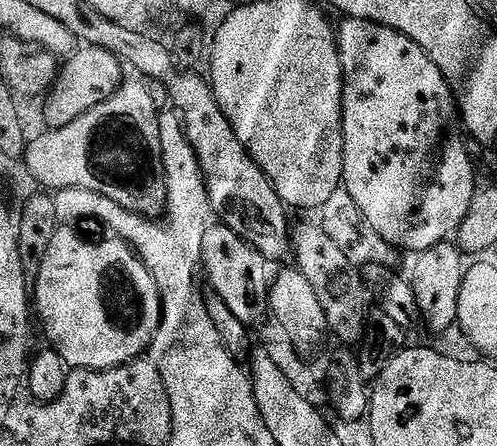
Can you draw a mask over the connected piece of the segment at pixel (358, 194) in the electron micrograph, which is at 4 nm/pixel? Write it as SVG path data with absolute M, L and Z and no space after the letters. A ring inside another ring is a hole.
M350 18L338 25L337 39L339 42L339 57L341 58L341 70L343 71L343 183L349 195L355 203L365 222L369 224L396 250L418 254L429 250L433 246L450 241L458 233L465 214L469 214L469 206L473 202L477 191L477 175L473 163L472 153L467 153L468 141L461 131L461 117L457 111L455 93L452 92L449 82L437 70L437 62L417 46L405 34L393 30L389 26L381 26L377 22L368 20L352 20Z

